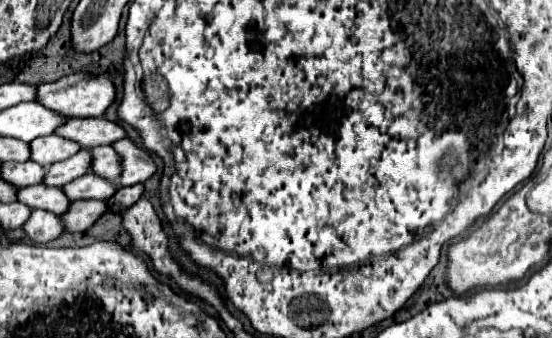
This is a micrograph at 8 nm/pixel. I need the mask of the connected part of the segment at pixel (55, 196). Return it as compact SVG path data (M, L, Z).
M42 183L40 185L28 185L28 189L20 189L18 201L26 203L34 209L54 211L58 215L64 215L68 211L68 205L72 203L72 201L68 201L68 197L62 189L48 187L48 185L42 185Z

